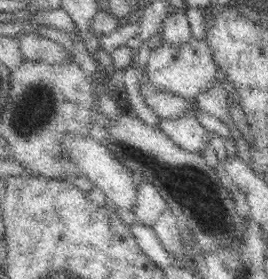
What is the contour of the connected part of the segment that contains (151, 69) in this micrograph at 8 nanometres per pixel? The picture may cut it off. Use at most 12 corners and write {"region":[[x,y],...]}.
{"region":[[207,42],[150,50],[142,75],[154,93],[196,98],[215,81]]}

